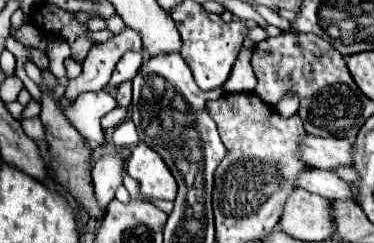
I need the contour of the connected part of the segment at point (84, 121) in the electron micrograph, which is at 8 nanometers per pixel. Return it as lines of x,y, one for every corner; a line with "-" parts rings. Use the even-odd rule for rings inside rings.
62,85
51,90
53,98
58,107
62,109
62,113
68,117
68,121
82,133
84,139
90,139
90,141
104,145
106,141
104,141
100,119
118,107
116,97
108,89
86,91
86,93
78,95
78,99
70,107
62,107
60,99
64,93
65,87

